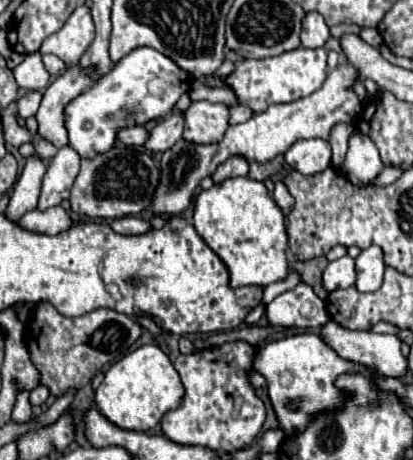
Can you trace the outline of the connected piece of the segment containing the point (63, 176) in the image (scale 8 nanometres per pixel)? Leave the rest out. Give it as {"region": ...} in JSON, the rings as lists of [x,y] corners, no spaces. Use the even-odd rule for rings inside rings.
{"region":[[[71,146],[61,148],[53,156],[43,178],[43,188],[41,188],[37,210],[47,210],[51,206],[61,204],[61,200],[69,198],[71,184],[75,182],[79,174],[79,162],[81,158],[75,150],[71,150]]]}

